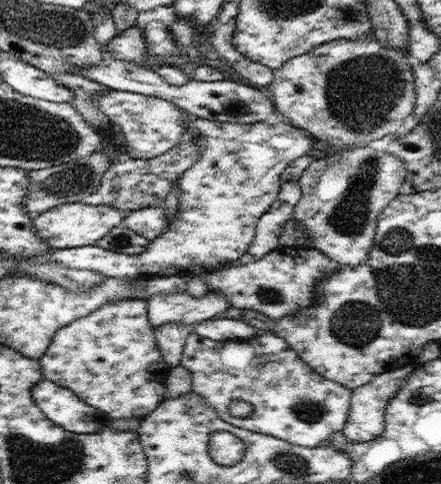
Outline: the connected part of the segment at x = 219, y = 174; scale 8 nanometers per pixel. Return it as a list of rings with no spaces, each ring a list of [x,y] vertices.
[[[200,117],[199,120],[194,121],[199,131],[200,137],[203,139],[203,147],[201,147],[200,159],[190,167],[188,171],[185,171],[179,177],[179,202],[177,214],[173,217],[173,220],[169,223],[167,228],[163,228],[161,234],[153,242],[149,242],[149,246],[140,255],[126,255],[122,253],[116,253],[107,249],[104,249],[98,244],[85,245],[82,247],[73,247],[68,249],[50,248],[48,255],[44,255],[43,258],[36,259],[36,264],[60,264],[64,268],[75,268],[92,270],[92,272],[98,272],[98,274],[105,277],[113,277],[116,279],[138,279],[138,277],[144,277],[148,280],[157,277],[168,277],[168,276],[186,276],[188,274],[200,275],[200,274],[212,274],[214,271],[221,270],[230,265],[234,261],[242,258],[242,255],[248,251],[251,246],[252,240],[255,236],[255,229],[258,221],[268,208],[274,203],[277,195],[280,191],[280,174],[289,166],[290,163],[296,161],[300,156],[306,155],[312,147],[316,146],[318,139],[314,139],[312,136],[300,134],[300,130],[297,127],[291,126],[290,124],[284,124],[280,122],[276,125],[267,124],[264,121],[256,123],[226,123],[224,121],[216,121],[214,119],[206,119]]]

